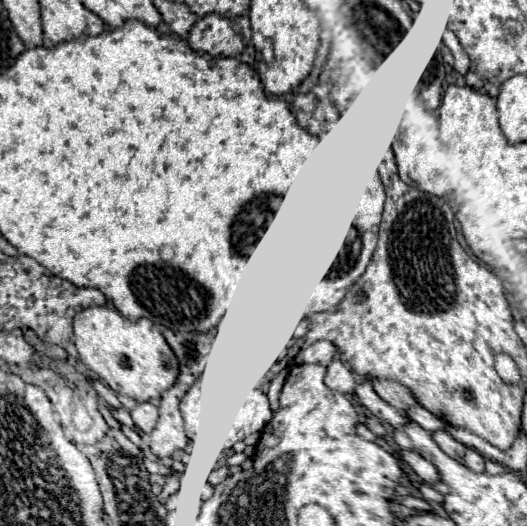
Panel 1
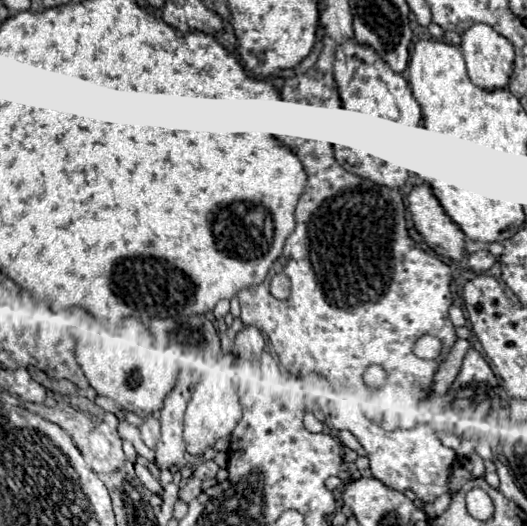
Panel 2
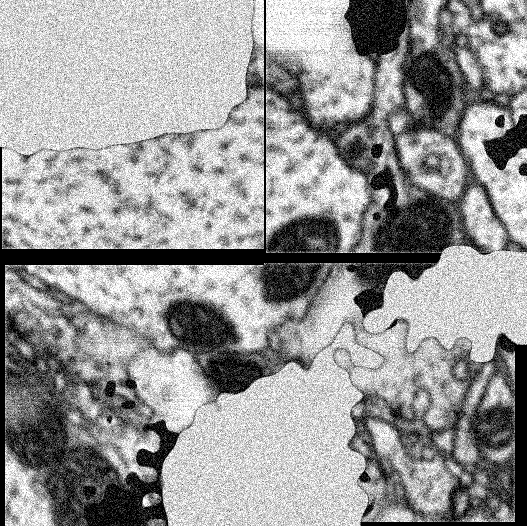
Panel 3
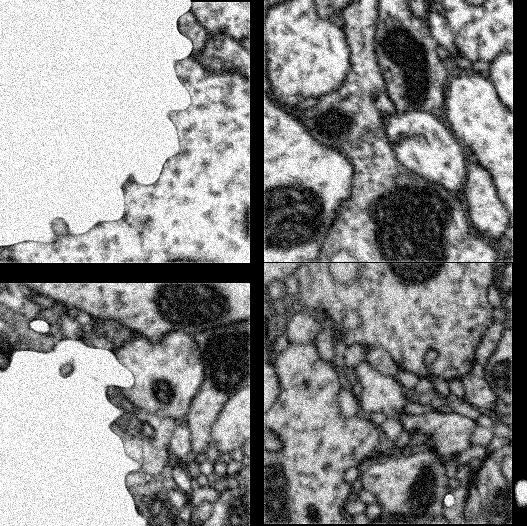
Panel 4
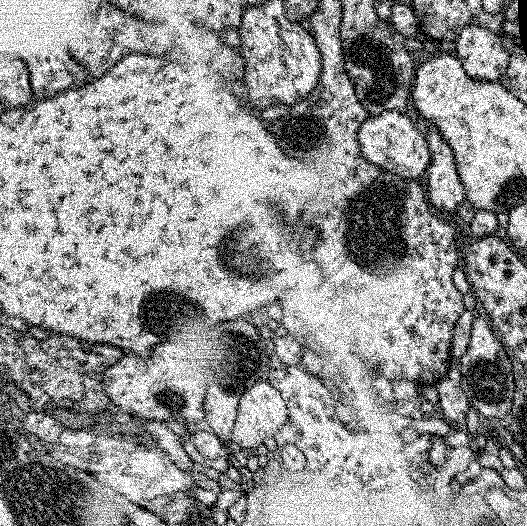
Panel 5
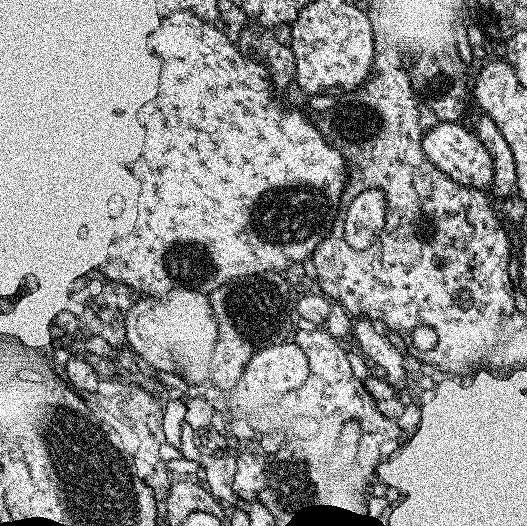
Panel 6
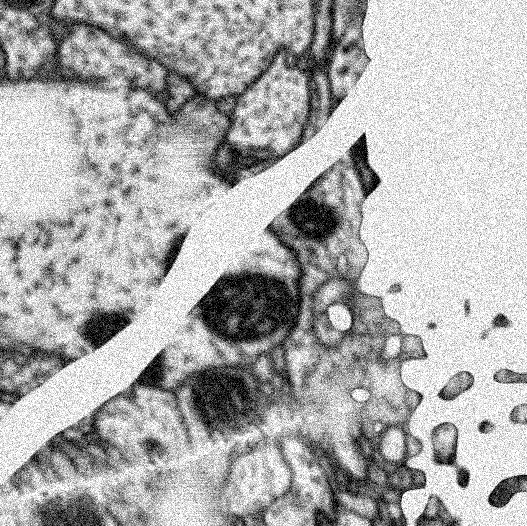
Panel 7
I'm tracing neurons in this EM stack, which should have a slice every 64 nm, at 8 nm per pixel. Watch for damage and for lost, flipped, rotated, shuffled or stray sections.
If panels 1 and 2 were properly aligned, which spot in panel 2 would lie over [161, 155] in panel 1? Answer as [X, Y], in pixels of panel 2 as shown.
[136, 152]

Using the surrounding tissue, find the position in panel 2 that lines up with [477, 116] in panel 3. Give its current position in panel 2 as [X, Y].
[426, 54]

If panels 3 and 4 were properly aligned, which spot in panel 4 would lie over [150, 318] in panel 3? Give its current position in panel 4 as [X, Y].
[141, 305]

